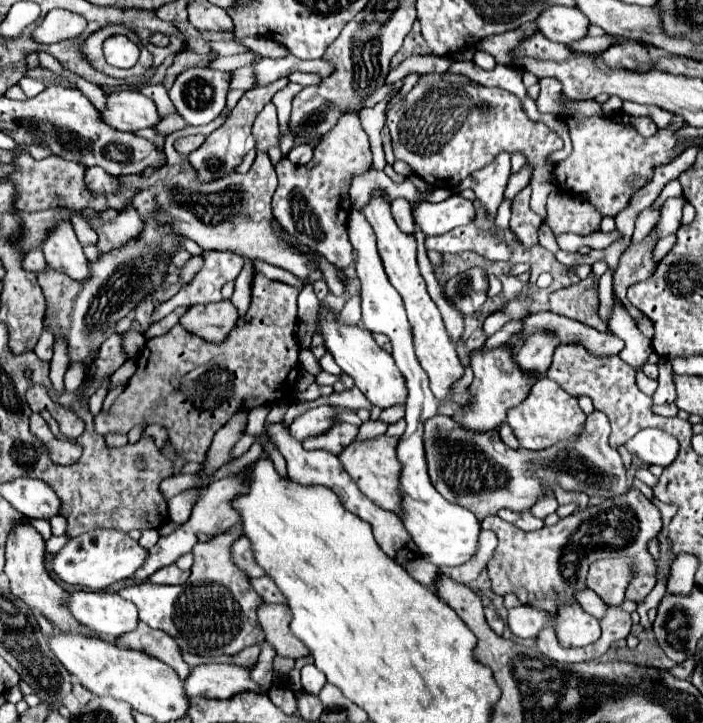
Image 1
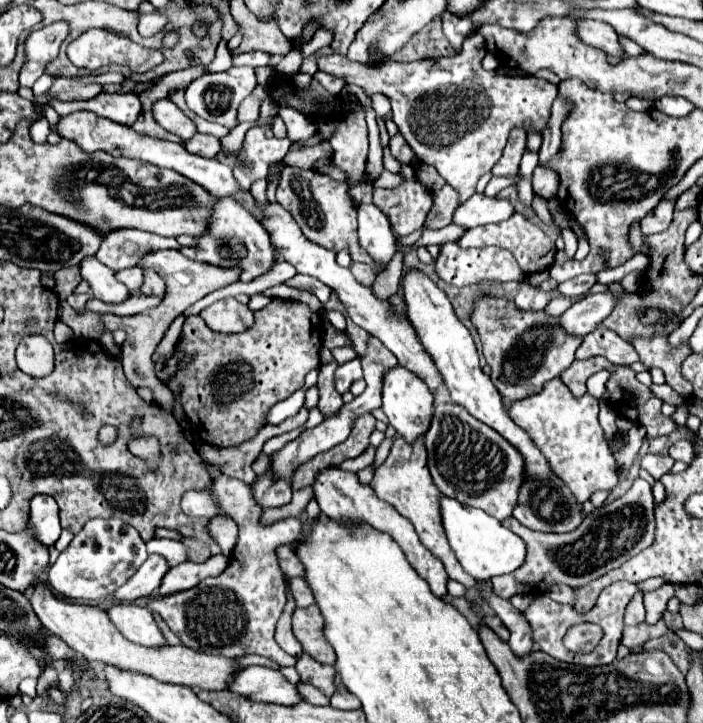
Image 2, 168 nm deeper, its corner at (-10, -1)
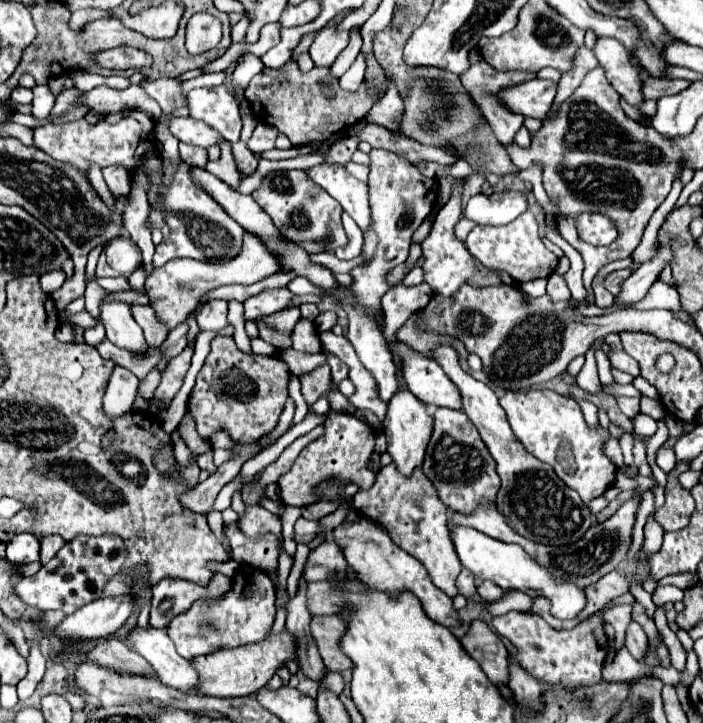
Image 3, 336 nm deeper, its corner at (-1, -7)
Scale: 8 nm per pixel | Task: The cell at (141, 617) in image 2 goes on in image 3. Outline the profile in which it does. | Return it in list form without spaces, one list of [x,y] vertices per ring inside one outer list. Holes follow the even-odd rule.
[[[131,630],[127,636],[127,642],[135,646],[135,652],[139,652],[155,670],[157,678],[183,692],[183,694],[199,694],[199,674],[191,666],[189,660],[177,654],[171,638],[165,630]]]

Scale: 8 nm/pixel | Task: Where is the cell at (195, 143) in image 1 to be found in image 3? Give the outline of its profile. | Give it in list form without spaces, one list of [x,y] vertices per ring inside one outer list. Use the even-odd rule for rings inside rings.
[[[179,144],[179,156],[185,164],[193,166],[193,168],[205,168],[207,164],[207,150],[199,148],[199,146],[189,146],[189,144]]]

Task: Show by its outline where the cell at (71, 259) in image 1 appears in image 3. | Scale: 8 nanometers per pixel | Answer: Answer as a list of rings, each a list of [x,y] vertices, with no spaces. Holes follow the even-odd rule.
[[[123,302],[101,304],[101,322],[105,324],[107,338],[119,346],[129,350],[135,356],[147,354],[149,346],[145,342],[143,330],[131,316],[131,308]]]

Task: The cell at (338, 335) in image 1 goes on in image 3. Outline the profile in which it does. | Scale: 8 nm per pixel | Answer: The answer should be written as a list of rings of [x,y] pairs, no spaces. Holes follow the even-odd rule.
[[[399,390],[389,402],[389,410],[387,410],[383,428],[387,436],[387,452],[391,454],[395,468],[403,476],[411,476],[413,470],[423,464],[425,450],[427,450],[427,444],[433,432],[433,418],[427,414],[425,404],[419,398],[415,398],[411,392]]]

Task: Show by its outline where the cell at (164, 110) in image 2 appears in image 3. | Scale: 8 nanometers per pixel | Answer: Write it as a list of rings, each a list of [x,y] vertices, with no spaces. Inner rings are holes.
[[[171,118],[169,128],[185,144],[209,148],[209,146],[219,146],[223,142],[219,132],[215,132],[209,124],[203,124],[201,120],[195,118]]]

